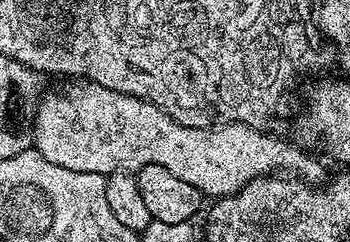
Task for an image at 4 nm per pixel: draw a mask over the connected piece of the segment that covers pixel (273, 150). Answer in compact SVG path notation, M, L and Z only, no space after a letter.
M71 82L64 92L51 92L38 101L35 112L35 132L33 128L33 148L49 162L65 166L65 170L81 170L108 177L113 172L138 174L145 166L165 166L169 174L177 174L181 182L197 186L204 197L218 198L241 191L258 176L272 174L294 174L308 182L324 179L323 164L306 156L299 148L294 148L287 140L263 134L250 124L220 122L209 128L181 126L169 114L165 114L155 104L148 104L129 94L121 94L100 84Z

